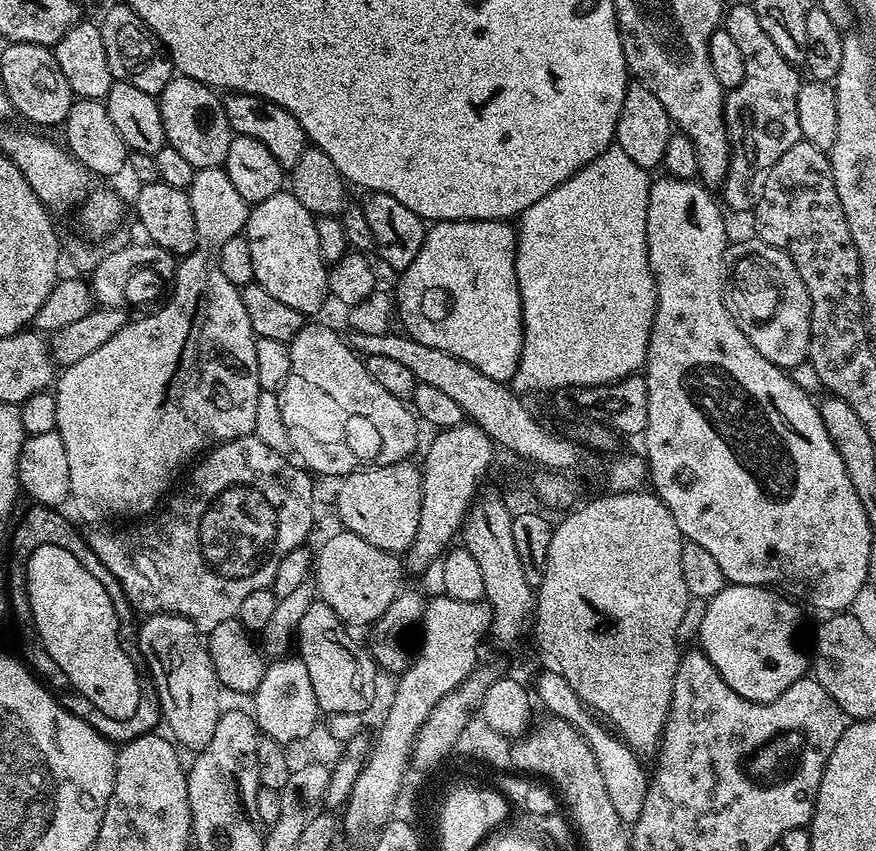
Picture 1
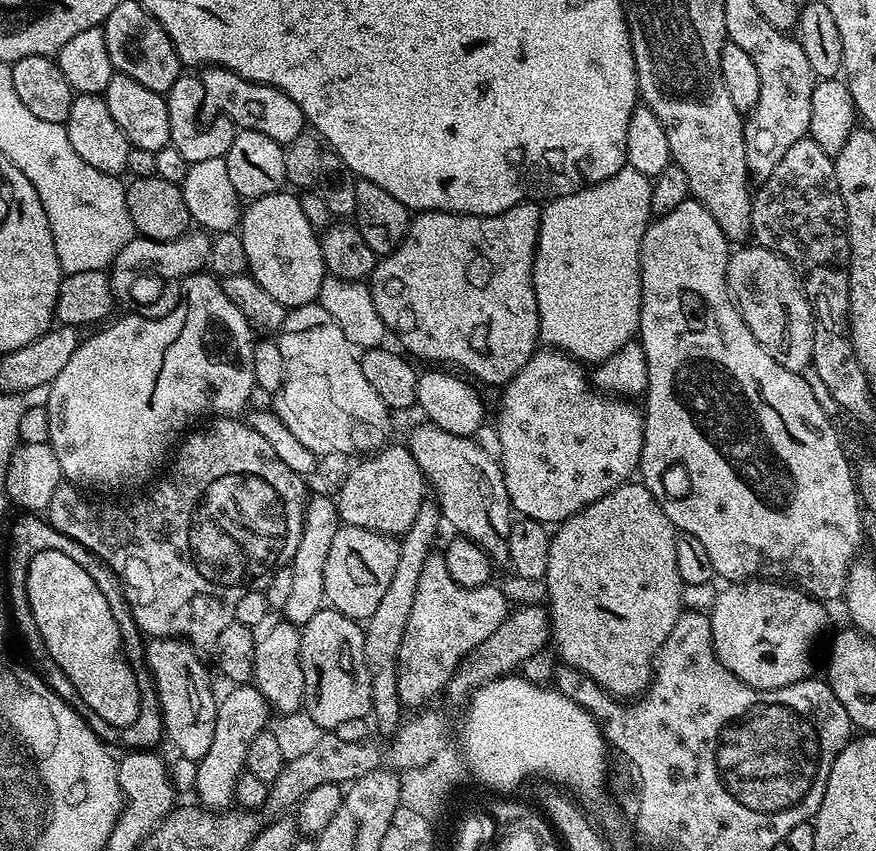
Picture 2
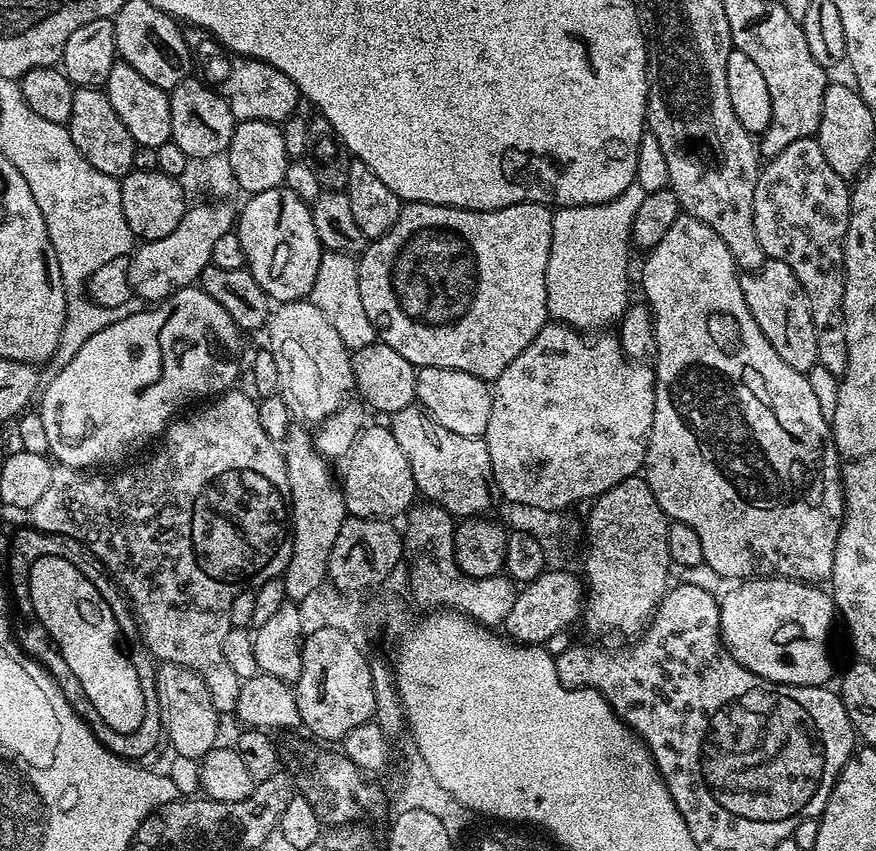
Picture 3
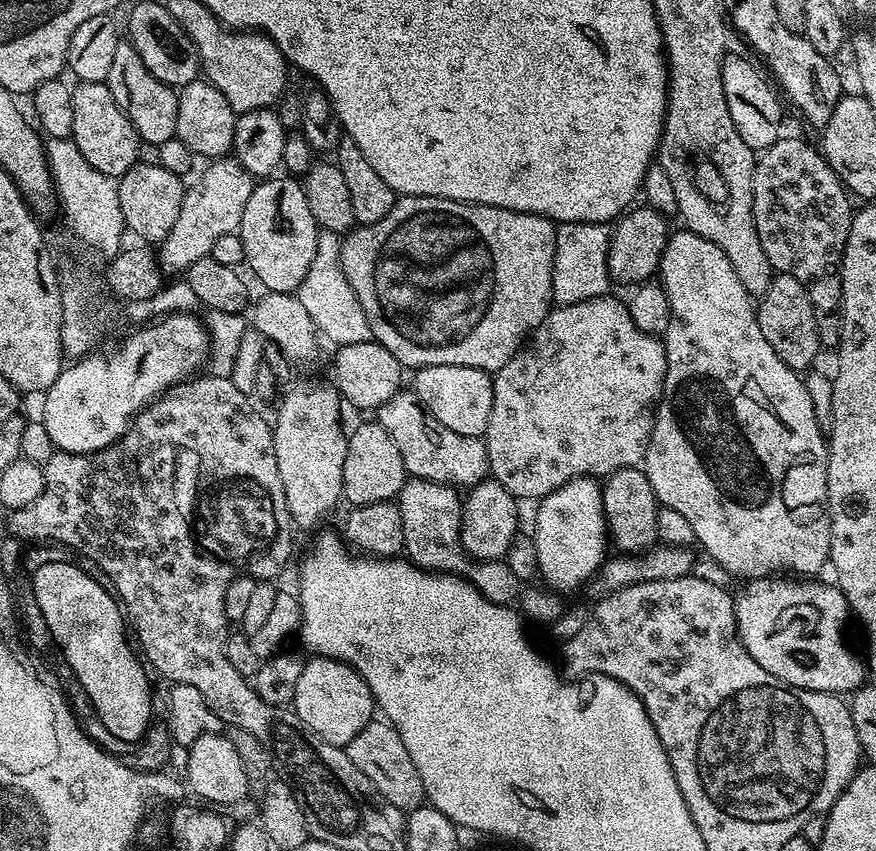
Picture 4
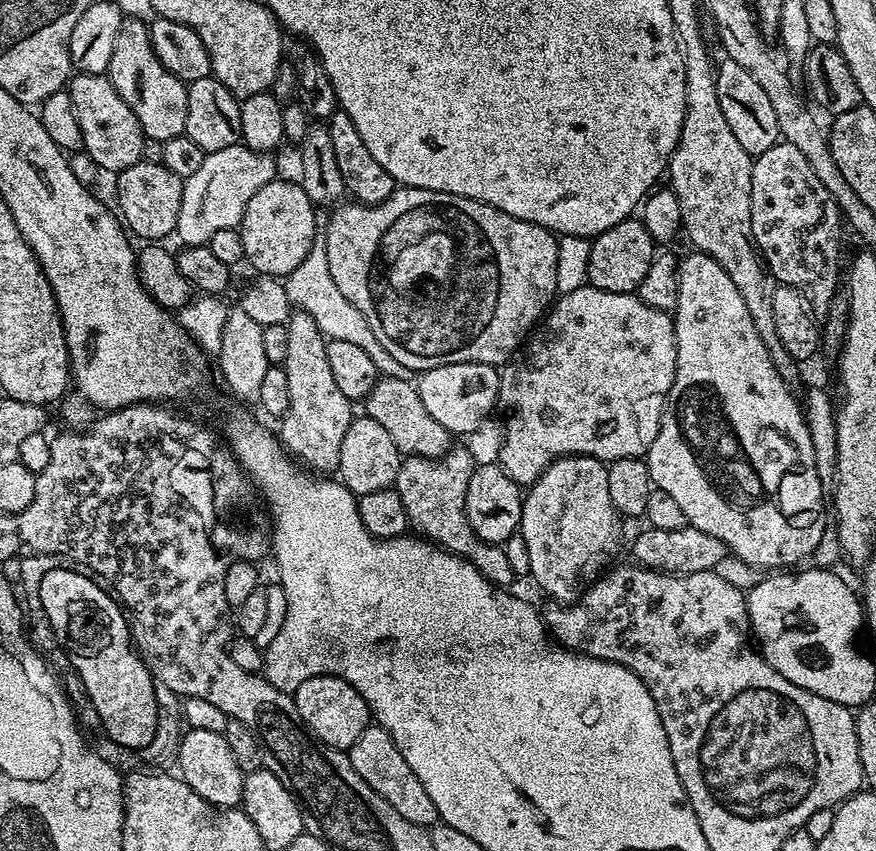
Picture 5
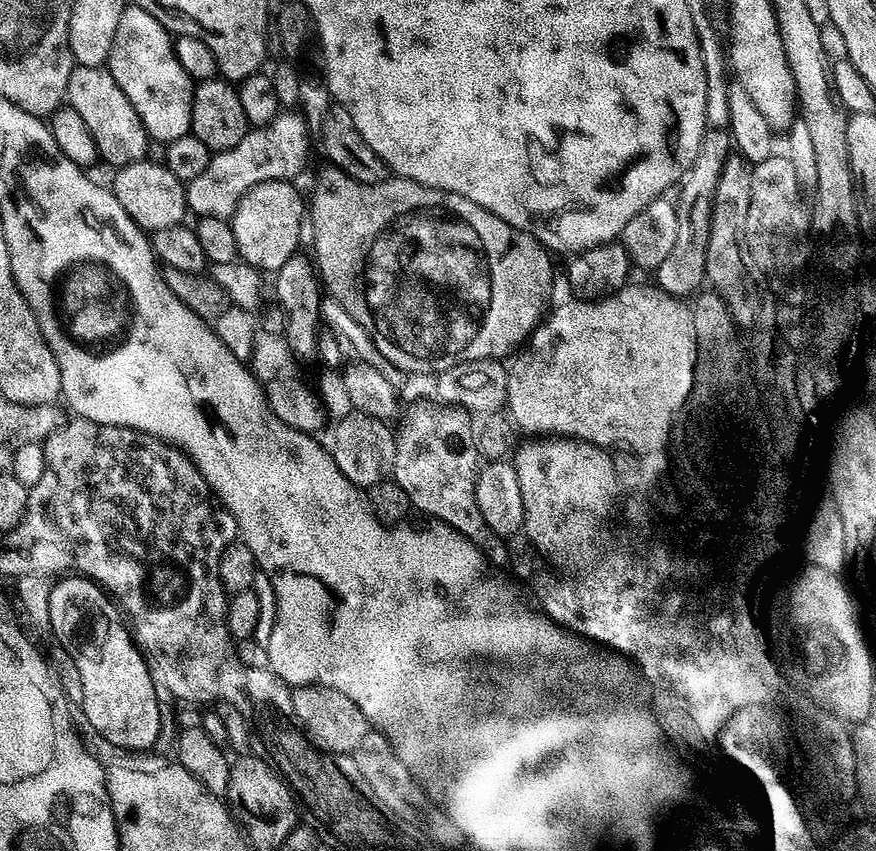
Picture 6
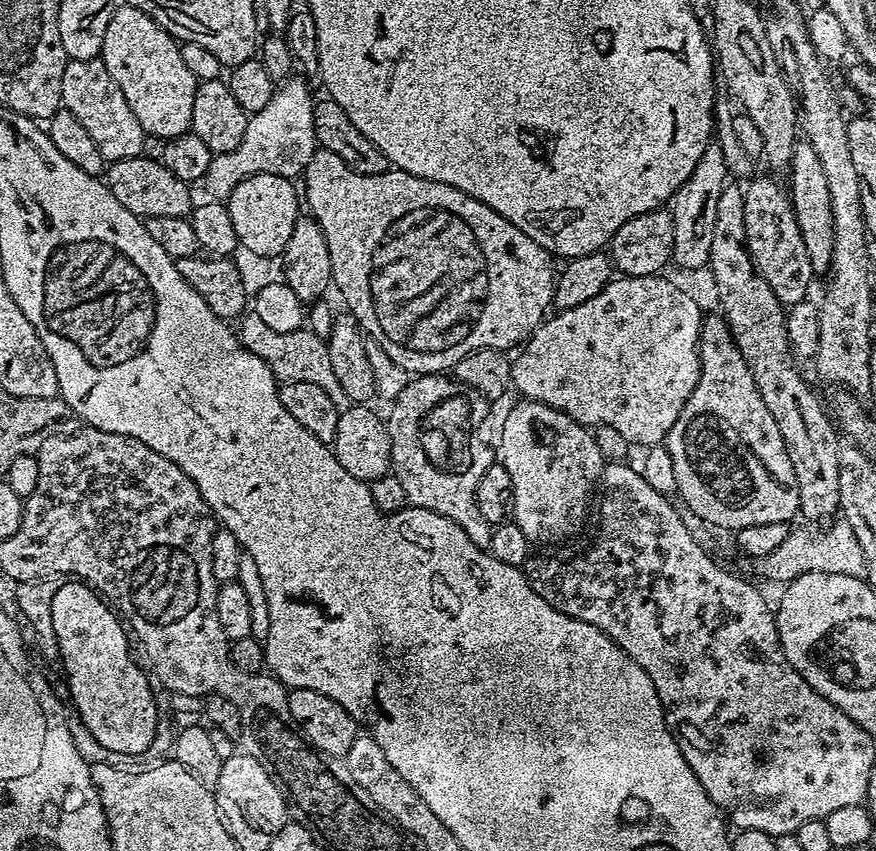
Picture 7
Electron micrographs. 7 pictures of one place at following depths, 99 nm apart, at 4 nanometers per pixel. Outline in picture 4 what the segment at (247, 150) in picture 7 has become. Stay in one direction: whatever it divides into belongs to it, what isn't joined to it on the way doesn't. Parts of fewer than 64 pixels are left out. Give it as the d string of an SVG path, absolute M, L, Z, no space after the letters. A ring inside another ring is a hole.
M216 158L209 164L212 165L201 174L200 181L185 191L178 222L159 245L158 259L165 273L184 274L198 259L211 256L217 238L237 231L242 222L242 210L250 202L254 177L232 158Z

